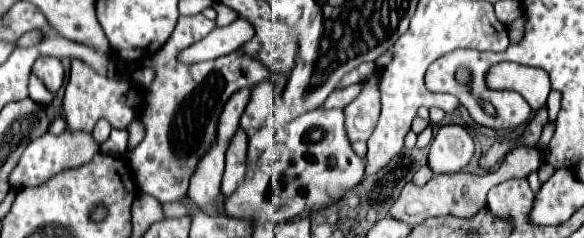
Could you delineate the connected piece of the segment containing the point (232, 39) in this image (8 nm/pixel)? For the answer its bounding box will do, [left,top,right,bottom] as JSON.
[178,18,254,64]

